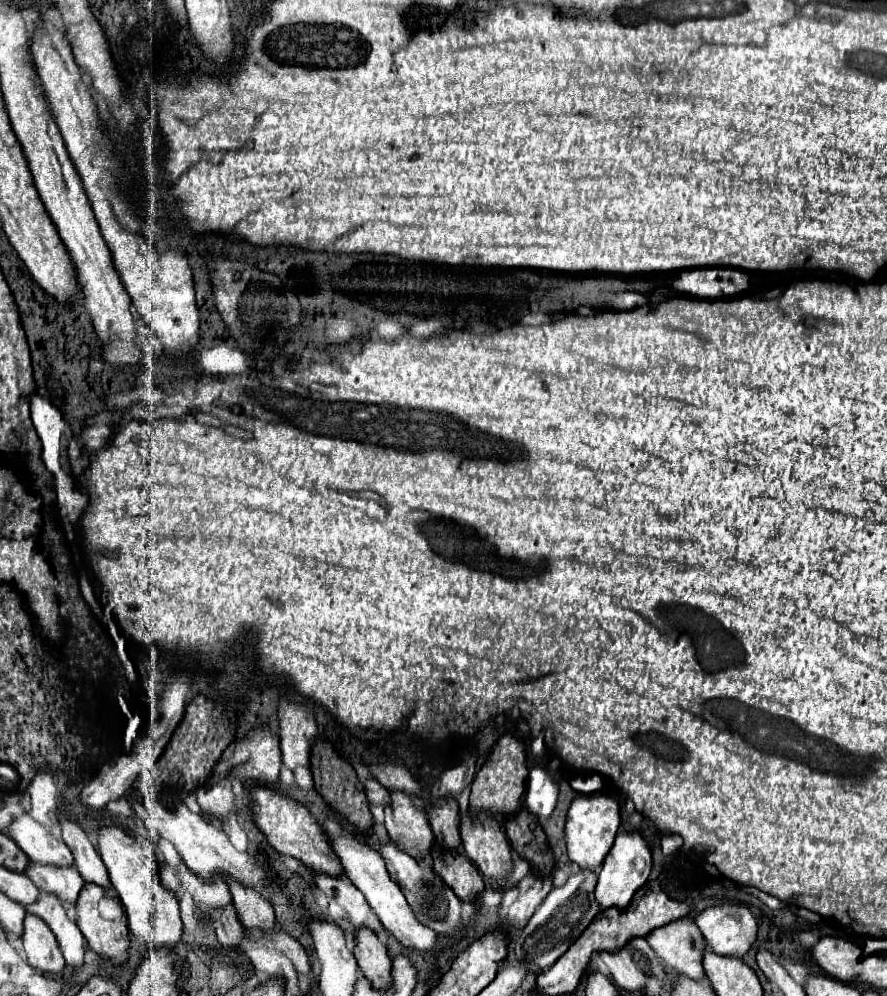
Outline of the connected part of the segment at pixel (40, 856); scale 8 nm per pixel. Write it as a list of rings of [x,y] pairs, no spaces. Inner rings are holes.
[[[25,812],[13,816],[7,834],[31,860],[53,866],[73,864],[73,854],[67,844],[61,838],[55,838],[43,824],[39,824]]]

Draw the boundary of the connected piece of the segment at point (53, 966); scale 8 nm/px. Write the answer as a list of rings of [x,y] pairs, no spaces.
[[[27,914],[23,920],[23,946],[27,954],[27,962],[45,972],[45,974],[59,974],[65,966],[61,948],[55,940],[51,928],[37,918],[35,914]]]

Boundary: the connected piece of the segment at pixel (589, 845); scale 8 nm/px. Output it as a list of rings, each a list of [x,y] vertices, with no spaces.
[[[589,794],[589,796],[577,796],[569,808],[565,834],[567,834],[567,852],[569,858],[581,868],[581,870],[597,870],[607,852],[611,850],[615,842],[617,828],[621,824],[621,812],[619,812],[619,800],[613,794]]]

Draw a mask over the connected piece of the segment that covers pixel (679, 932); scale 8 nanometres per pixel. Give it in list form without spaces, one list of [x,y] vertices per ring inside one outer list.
[[[681,918],[669,922],[667,926],[649,932],[645,940],[655,950],[655,954],[673,970],[693,980],[705,978],[705,970],[701,966],[701,952],[707,948],[707,944],[693,920]]]

